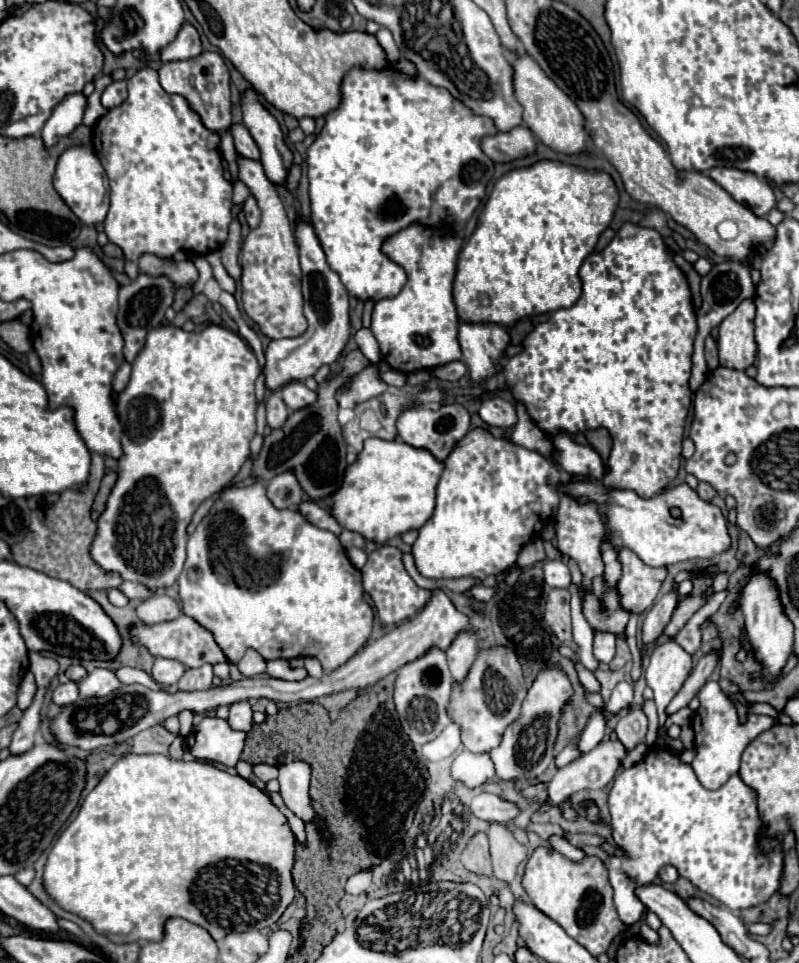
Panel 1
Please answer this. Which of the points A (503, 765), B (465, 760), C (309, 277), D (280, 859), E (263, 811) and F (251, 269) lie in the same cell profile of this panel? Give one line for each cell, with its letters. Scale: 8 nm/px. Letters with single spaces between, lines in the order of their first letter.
A
B
C
D E
F

